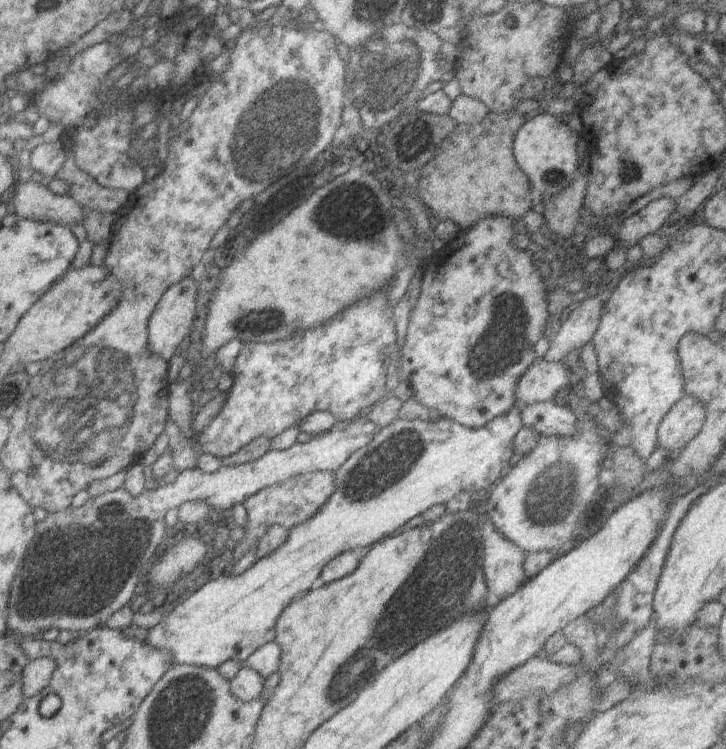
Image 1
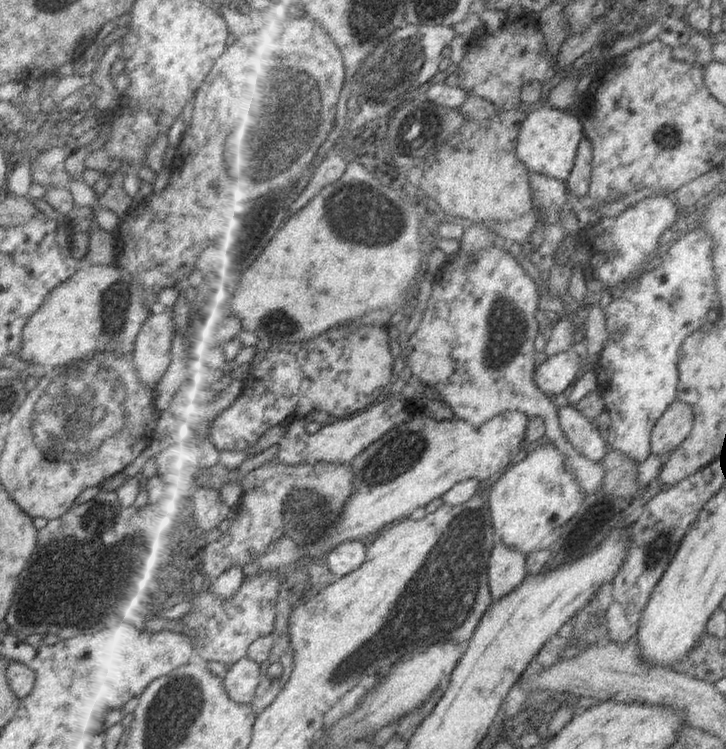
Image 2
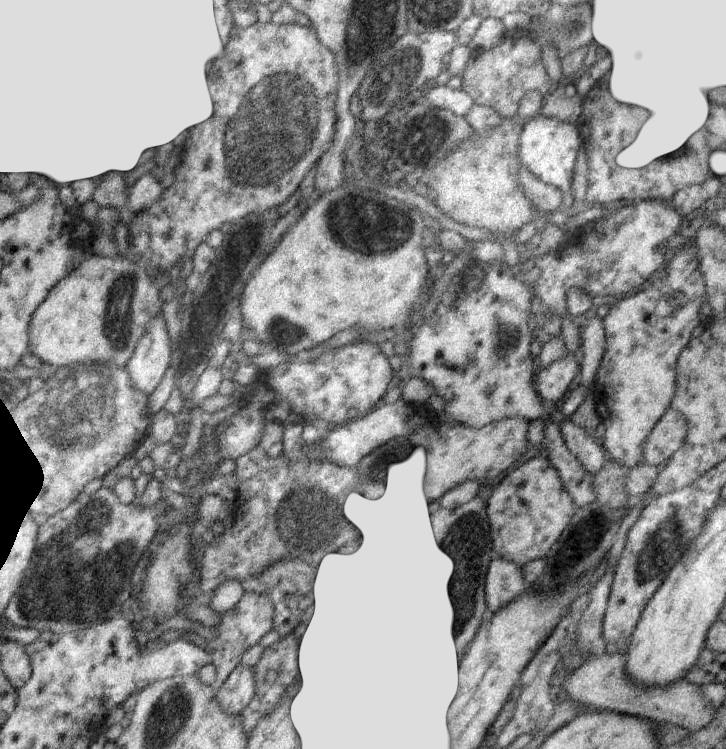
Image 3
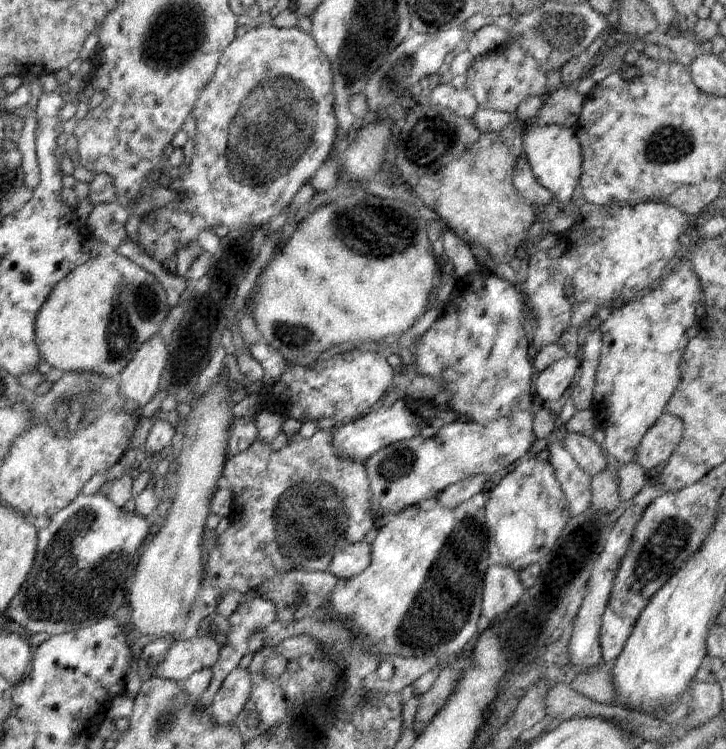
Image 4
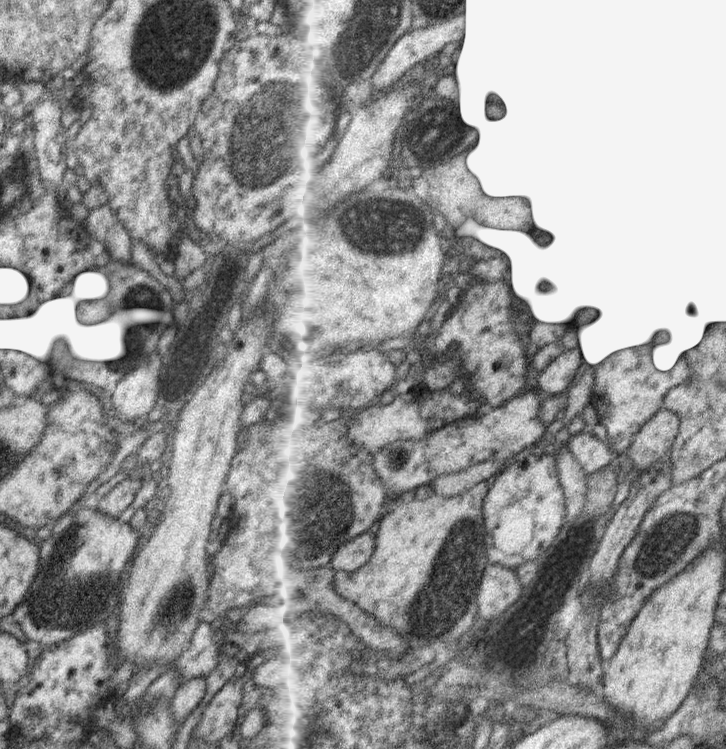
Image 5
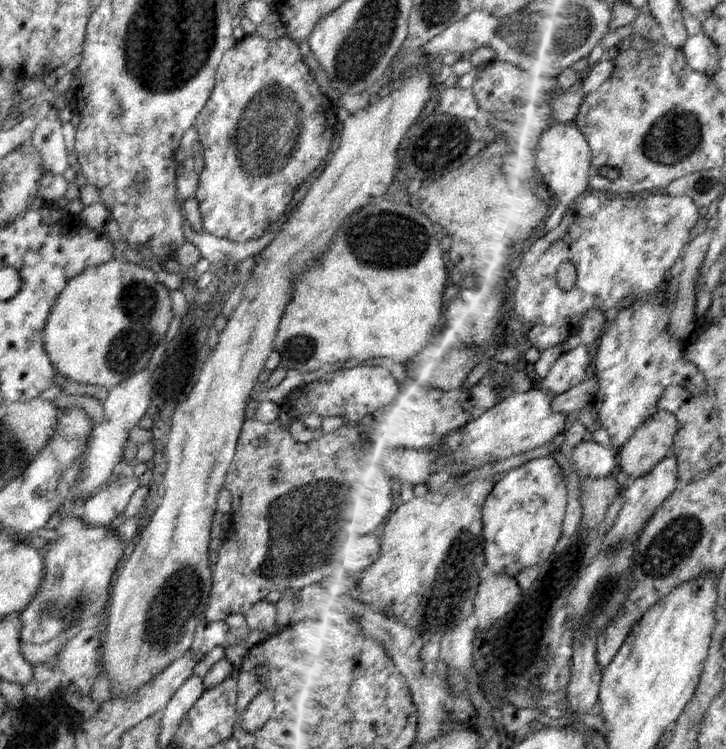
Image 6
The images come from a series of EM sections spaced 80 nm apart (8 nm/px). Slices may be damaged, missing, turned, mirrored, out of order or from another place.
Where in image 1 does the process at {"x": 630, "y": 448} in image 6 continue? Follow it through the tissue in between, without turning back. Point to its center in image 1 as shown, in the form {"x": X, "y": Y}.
{"x": 686, "y": 419}

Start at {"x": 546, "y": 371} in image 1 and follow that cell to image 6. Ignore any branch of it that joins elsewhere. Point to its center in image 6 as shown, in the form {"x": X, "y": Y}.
{"x": 569, "y": 371}

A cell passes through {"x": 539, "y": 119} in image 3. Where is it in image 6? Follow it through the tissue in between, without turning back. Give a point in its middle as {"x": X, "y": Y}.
{"x": 563, "y": 161}

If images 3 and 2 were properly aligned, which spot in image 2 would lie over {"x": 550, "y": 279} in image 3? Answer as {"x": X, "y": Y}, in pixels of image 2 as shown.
{"x": 552, "y": 274}

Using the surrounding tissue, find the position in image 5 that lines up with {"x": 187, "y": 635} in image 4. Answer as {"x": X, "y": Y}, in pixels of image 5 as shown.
{"x": 187, "y": 641}

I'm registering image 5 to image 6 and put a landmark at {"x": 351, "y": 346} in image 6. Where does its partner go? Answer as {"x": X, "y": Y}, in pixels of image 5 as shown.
{"x": 353, "y": 335}

